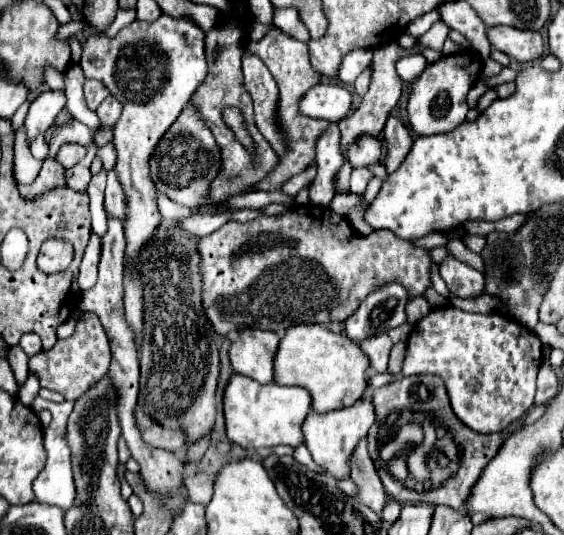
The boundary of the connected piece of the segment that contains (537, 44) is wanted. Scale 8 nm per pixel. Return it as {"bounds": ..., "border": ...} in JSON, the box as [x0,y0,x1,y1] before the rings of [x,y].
{"bounds":[486,26,544,62],"border":[[[496,26],[488,28],[486,34],[496,50],[508,54],[518,62],[530,62],[542,56],[544,42],[540,38],[540,32],[518,30],[512,26]]]}

